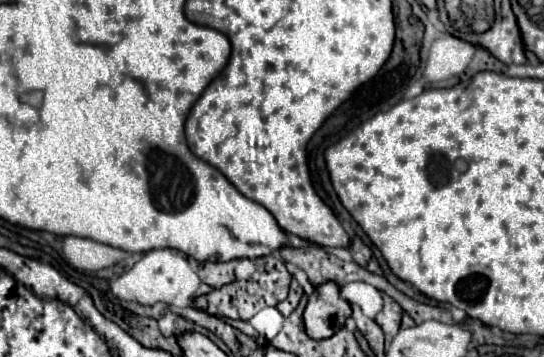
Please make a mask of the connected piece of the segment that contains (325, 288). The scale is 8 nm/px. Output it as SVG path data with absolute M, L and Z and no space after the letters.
M323 283L309 297L303 319L309 337L325 339L341 329L349 315L351 305L341 297L339 287L335 283Z

